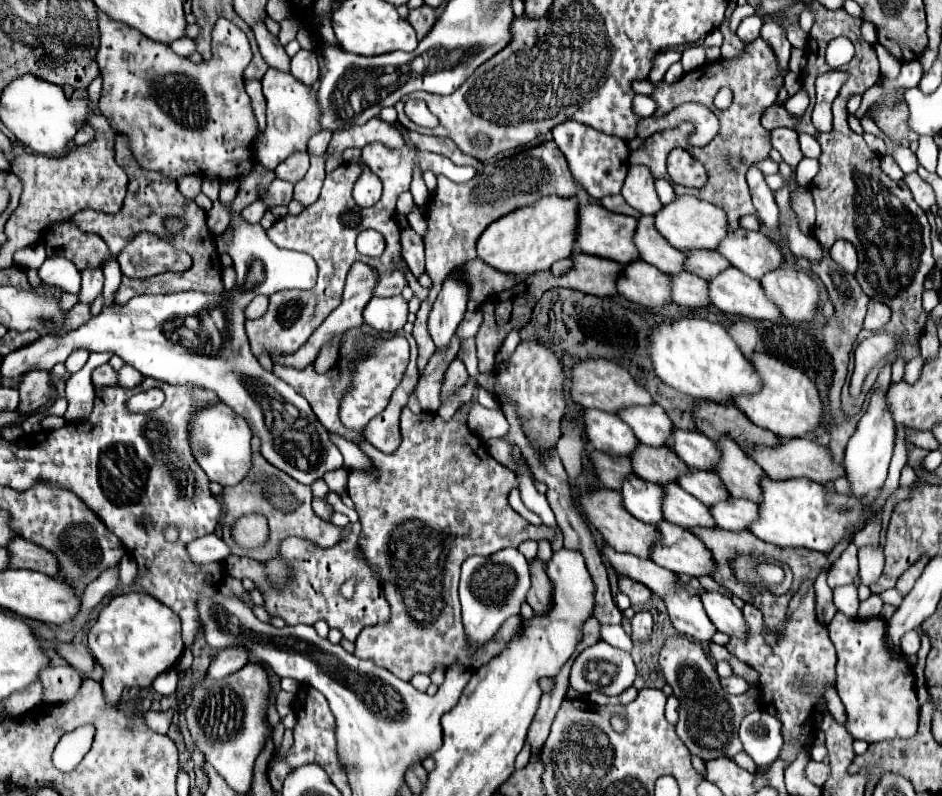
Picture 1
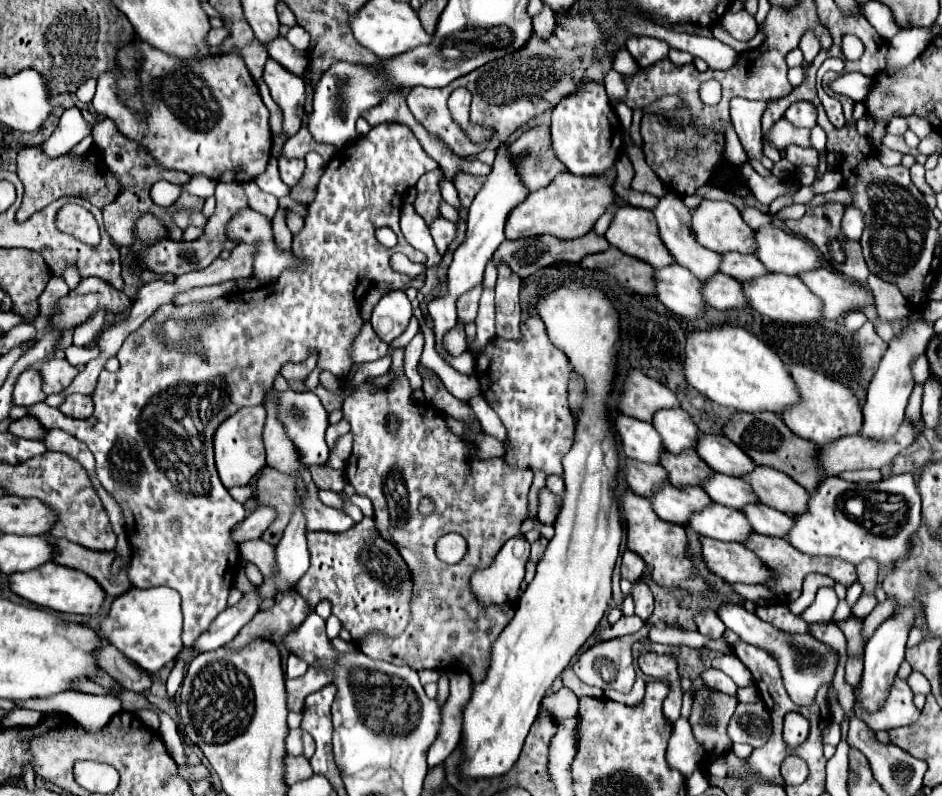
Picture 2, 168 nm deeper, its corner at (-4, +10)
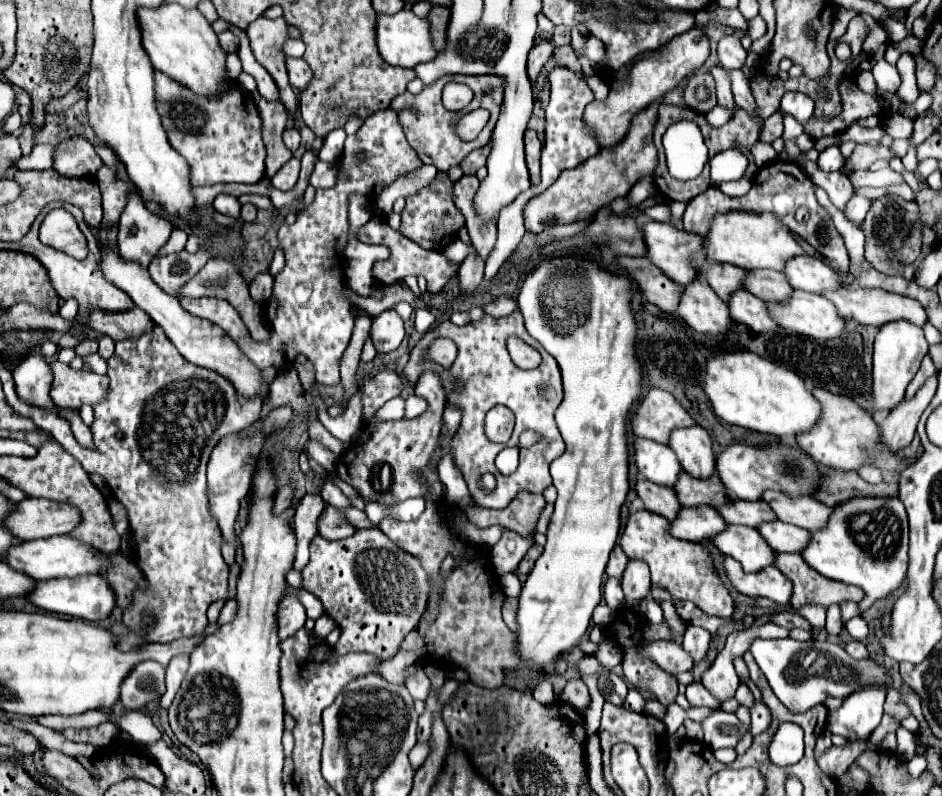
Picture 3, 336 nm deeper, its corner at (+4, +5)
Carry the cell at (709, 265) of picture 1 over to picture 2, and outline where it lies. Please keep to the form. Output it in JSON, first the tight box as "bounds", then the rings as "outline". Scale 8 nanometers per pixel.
{"bounds":[720,253,770,283],"outline":[[[726,253],[720,271],[742,283],[770,273],[756,255],[740,255],[740,253]]]}

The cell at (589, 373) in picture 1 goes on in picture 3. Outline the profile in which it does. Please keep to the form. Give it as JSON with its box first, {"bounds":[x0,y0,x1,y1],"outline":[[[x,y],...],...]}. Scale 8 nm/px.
{"bounds":[632,388,694,444],"outline":[[[650,388],[648,394],[638,402],[632,418],[632,430],[636,436],[650,438],[666,444],[670,430],[676,426],[692,426],[694,420],[688,412],[672,398],[670,392]]]}

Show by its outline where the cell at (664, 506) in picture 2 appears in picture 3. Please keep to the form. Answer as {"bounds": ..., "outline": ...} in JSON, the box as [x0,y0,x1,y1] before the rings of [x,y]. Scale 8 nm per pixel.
{"bounds":[670,506,726,540],"outline":[[[698,506],[698,508],[680,508],[676,518],[670,522],[670,534],[680,540],[708,540],[710,534],[718,534],[724,530],[726,522],[716,514],[712,506]]]}

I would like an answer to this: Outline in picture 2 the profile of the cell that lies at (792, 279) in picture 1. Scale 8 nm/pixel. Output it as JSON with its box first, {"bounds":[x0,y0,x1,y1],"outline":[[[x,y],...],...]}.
{"bounds":[800,267,874,319],"outline":[[[826,267],[800,275],[806,287],[824,301],[824,317],[838,319],[848,311],[862,311],[874,305],[870,287],[844,279],[842,273],[834,273]]]}

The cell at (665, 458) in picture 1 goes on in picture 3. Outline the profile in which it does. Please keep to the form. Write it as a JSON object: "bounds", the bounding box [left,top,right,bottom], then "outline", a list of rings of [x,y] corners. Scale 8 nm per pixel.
{"bounds":[674,472,726,506],"outline":[[[680,472],[678,482],[674,486],[674,492],[678,496],[678,502],[682,506],[716,506],[716,502],[724,502],[726,490],[720,486],[720,478],[714,474],[710,478],[694,478],[688,472]]]}

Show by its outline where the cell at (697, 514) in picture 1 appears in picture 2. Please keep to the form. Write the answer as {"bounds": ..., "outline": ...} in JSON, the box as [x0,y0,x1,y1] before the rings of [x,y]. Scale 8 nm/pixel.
{"bounds":[690,503,754,543],"outline":[[[712,503],[700,513],[694,513],[690,519],[690,527],[704,537],[728,543],[744,543],[754,533],[742,511],[734,511],[718,503]]]}

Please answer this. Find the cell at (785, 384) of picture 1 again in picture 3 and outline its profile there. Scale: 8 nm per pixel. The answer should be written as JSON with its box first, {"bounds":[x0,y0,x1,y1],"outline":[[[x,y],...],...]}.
{"bounds":[796,388,904,470],"outline":[[[812,388],[812,394],[822,404],[820,418],[810,430],[796,436],[798,446],[802,446],[808,456],[812,456],[822,466],[832,466],[834,470],[858,470],[862,464],[872,462],[878,468],[886,470],[904,468],[904,462],[898,456],[882,450],[882,446],[878,444],[878,426],[874,424],[872,416],[864,412],[854,400],[850,400],[848,396],[832,394],[826,388]]]}

